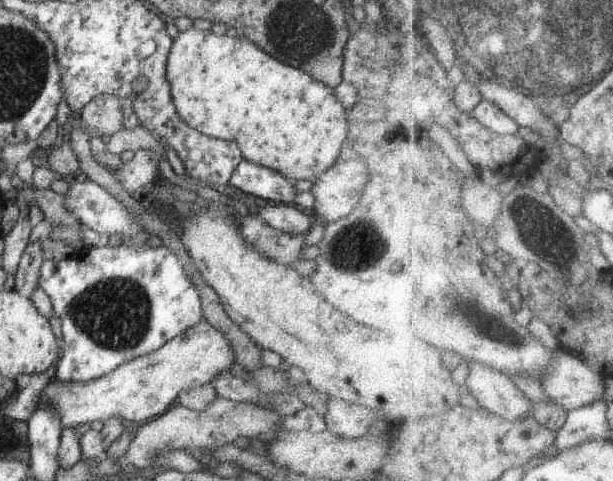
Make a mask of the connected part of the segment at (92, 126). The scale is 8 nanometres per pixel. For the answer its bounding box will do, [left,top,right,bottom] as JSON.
[78,94,124,137]

